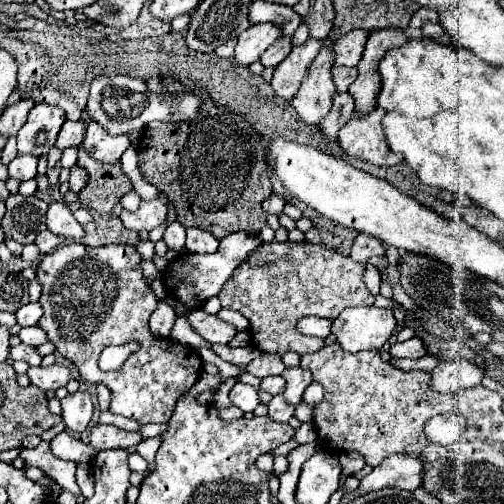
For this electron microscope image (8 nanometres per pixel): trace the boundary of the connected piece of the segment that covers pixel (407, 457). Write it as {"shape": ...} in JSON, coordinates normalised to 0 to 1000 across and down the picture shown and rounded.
{"shape":[[[778,901],[754,925],[746,925],[718,956],[718,976],[742,976],[754,968],[794,968],[821,976],[837,964],[841,921],[821,901]]]}

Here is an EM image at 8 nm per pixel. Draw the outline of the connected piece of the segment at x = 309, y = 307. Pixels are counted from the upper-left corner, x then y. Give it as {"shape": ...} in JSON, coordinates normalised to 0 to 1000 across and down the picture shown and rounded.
{"shape":[[[544,476],[536,484],[512,488],[512,496],[504,496],[504,504],[496,504],[496,512],[480,528],[472,528],[472,536],[464,536],[464,544],[448,556],[448,563],[433,579],[433,591],[444,611],[472,615],[480,627],[488,627],[496,635],[500,683],[512,694],[552,698],[552,702],[567,702],[571,694],[583,694],[599,706],[599,702],[631,698],[647,683],[639,671],[595,663],[587,651],[595,631],[615,627],[615,623],[635,627],[635,631],[667,631],[687,611],[742,603],[742,587],[734,583],[734,575],[722,563],[722,536],[726,536],[726,524],[702,520],[698,512],[663,496],[659,488],[615,484],[615,480],[575,480],[575,476],[548,480]]]}

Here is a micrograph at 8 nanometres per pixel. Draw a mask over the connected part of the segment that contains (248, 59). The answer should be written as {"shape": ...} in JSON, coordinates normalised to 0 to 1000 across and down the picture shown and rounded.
{"shape":[[[540,44],[504,48],[472,71],[472,91],[468,91],[464,115],[476,127],[492,131],[492,127],[516,119],[520,103],[556,71],[560,71],[560,52],[552,52],[552,48],[540,48]]]}

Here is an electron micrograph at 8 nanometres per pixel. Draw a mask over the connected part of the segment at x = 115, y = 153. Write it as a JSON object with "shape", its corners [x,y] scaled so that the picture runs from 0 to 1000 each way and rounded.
{"shape":[[[179,242],[163,290],[167,290],[167,294],[183,306],[183,313],[190,313],[194,321],[222,325],[222,321],[234,321],[234,317],[238,317],[238,310],[246,306],[246,298],[258,290],[258,278],[254,278],[254,270],[246,270],[246,266],[222,270],[222,266],[210,262],[194,242]]]}

